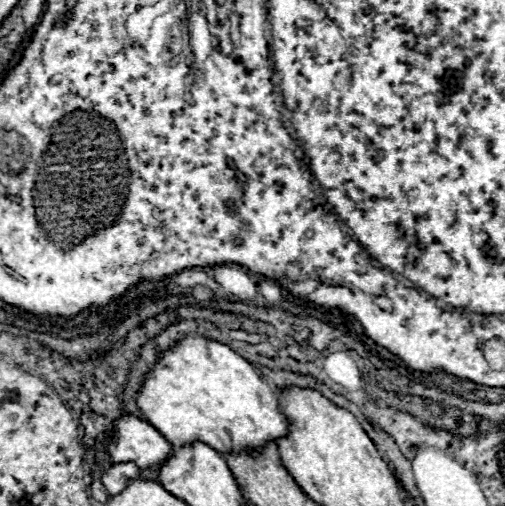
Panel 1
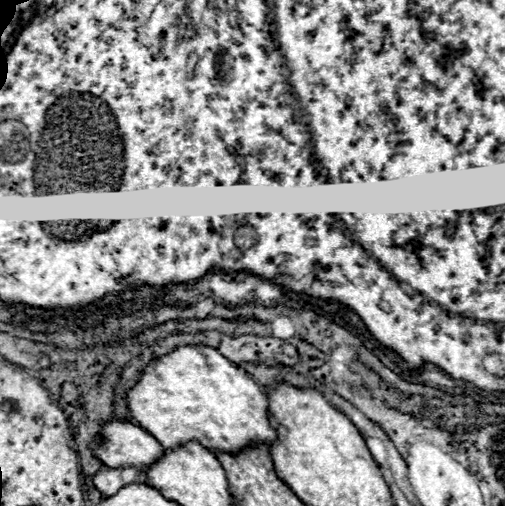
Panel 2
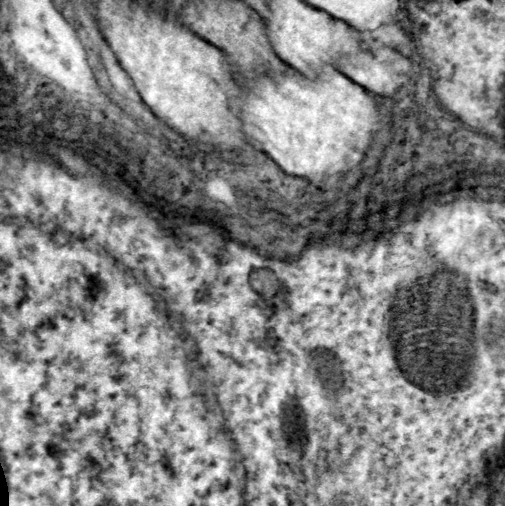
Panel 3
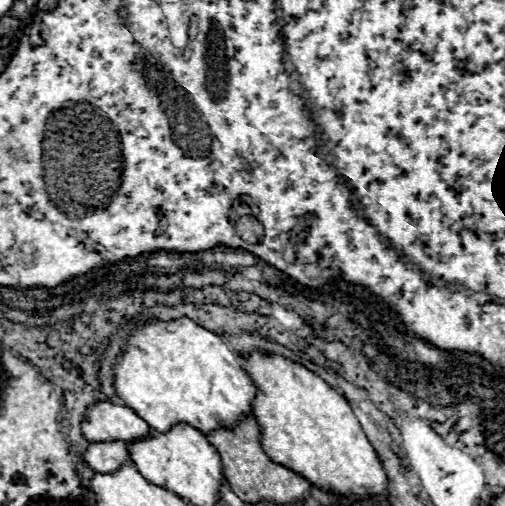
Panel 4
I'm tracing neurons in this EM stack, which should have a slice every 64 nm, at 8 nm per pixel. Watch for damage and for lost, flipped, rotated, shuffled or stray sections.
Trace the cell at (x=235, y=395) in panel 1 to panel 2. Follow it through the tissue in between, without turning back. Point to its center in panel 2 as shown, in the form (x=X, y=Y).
(x=192, y=396)

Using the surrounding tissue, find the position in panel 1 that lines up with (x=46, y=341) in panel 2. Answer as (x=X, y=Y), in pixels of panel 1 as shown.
(x=46, y=336)

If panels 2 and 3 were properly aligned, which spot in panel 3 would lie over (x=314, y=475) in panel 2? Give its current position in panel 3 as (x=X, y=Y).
(x=178, y=51)

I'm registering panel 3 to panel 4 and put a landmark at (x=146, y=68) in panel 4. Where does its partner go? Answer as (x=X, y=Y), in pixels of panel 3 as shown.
(x=379, y=435)

